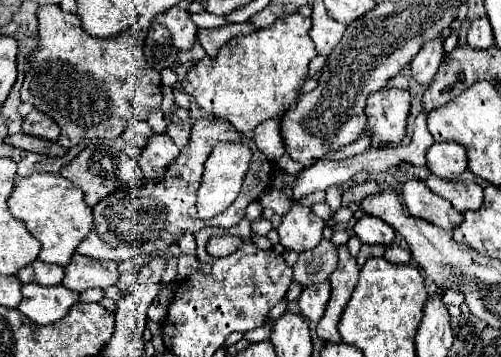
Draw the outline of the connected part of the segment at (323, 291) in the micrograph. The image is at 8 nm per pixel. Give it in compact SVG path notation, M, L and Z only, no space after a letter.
M322 281L316 285L308 285L304 287L302 295L298 297L298 305L300 305L300 313L308 319L318 323L326 311L326 305L330 301L330 283Z

